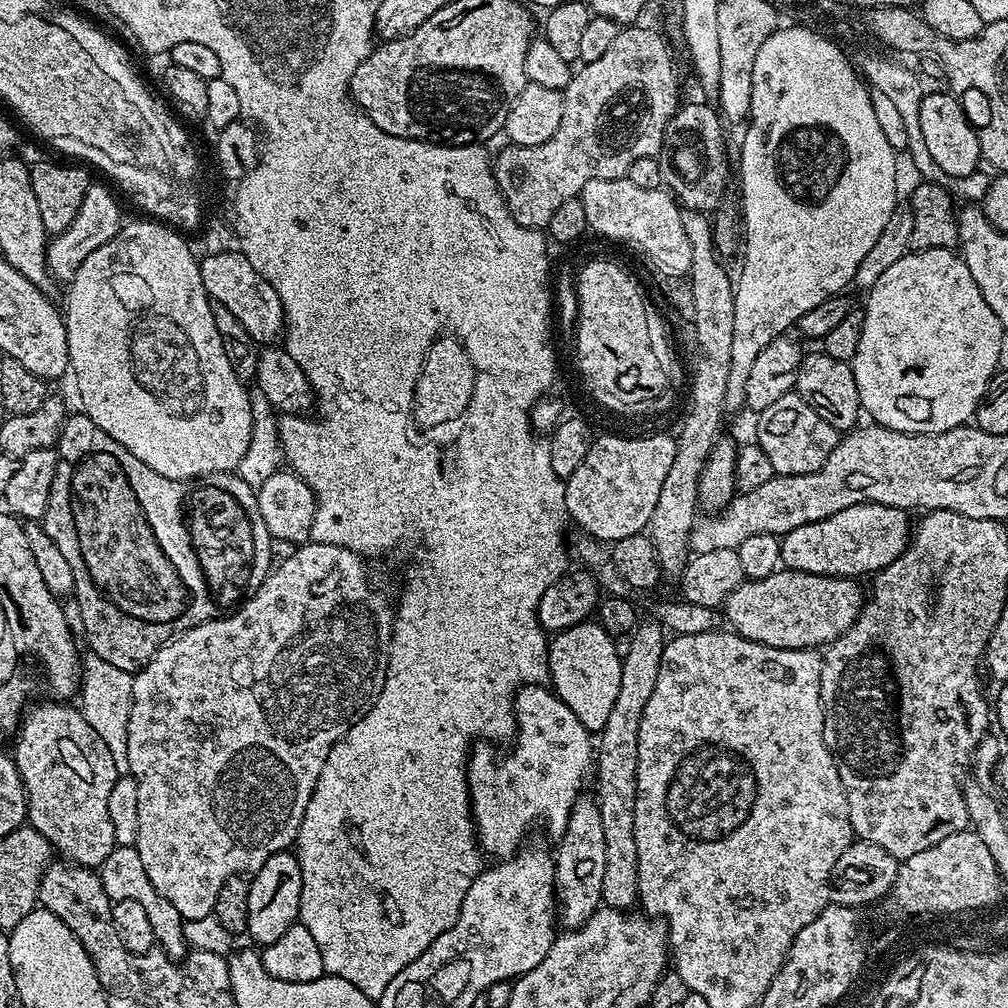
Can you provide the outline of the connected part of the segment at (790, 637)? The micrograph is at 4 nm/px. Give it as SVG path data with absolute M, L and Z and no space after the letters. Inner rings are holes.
M777 570L757 580L745 579L724 599L722 612L732 623L731 631L750 642L775 648L820 650L846 634L863 610L866 592L856 584L859 583L855 579L846 576Z

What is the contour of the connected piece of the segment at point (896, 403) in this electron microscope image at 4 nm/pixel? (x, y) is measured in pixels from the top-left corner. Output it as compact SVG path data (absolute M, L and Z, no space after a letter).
M931 248L930 250L910 250L874 286L867 289L868 301L862 305L864 321L862 322L862 338L858 338L858 350L851 360L854 382L858 386L858 398L861 409L865 413L872 415L871 419L882 428L898 430L899 432L915 432L917 436L929 436L938 434L946 430L967 425L976 415L976 408L980 404L980 399L986 394L993 376L1001 367L1000 355L1004 352L1004 336L1006 329L1002 322L998 322L998 314L986 306L986 298L982 298L982 290L978 290L978 282L974 282L974 277L970 275L970 270L966 266L963 256L959 251L950 248Z

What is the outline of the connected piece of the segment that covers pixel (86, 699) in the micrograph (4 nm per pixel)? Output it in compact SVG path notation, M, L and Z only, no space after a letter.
M89 651L83 653L80 662L78 707L86 722L90 722L91 728L98 733L98 738L102 738L102 742L106 742L106 747L110 749L110 758L114 758L114 770L117 776L127 776L130 773L126 738L132 705L132 677L133 673L118 670L118 666L98 658L98 654Z

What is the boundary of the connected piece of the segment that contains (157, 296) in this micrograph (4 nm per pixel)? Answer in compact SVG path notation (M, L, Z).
M152 218L136 220L133 224L125 223L120 232L106 246L98 246L78 266L74 278L67 285L68 305L63 305L62 315L66 334L68 335L68 363L71 375L76 375L76 392L80 395L83 415L92 421L110 438L114 438L134 458L142 458L150 470L158 470L171 480L194 480L201 476L209 476L215 472L235 473L242 462L243 455L250 446L251 438L251 398L245 381L239 380L230 366L230 358L226 358L226 350L222 350L222 338L218 338L218 326L214 326L212 301L208 298L206 286L202 286L200 260L188 249L181 233L175 227Z

